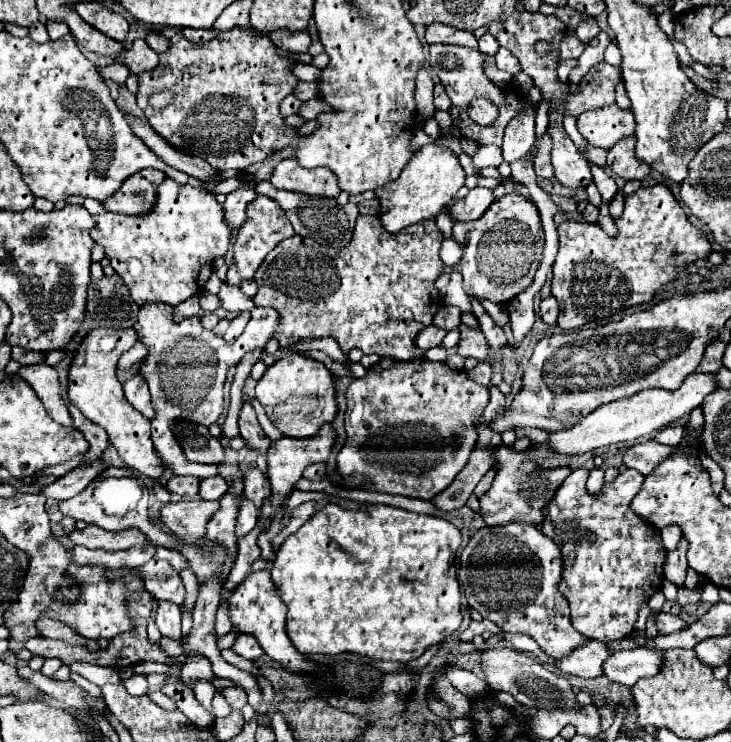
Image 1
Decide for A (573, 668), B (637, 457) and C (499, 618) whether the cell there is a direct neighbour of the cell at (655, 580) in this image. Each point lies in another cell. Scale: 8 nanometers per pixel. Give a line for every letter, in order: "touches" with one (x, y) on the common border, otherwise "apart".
A: touches (599, 640)
B: touches (636, 470)
C: touches (560, 580)

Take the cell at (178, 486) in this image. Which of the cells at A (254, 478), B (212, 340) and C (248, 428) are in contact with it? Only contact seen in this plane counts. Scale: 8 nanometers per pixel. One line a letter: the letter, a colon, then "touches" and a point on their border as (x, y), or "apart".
A: apart
B: touches (186, 475)
C: apart

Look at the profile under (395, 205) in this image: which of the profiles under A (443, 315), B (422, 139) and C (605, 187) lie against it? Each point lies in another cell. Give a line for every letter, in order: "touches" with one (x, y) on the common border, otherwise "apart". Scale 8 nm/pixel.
A: apart
B: touches (423, 146)
C: apart

